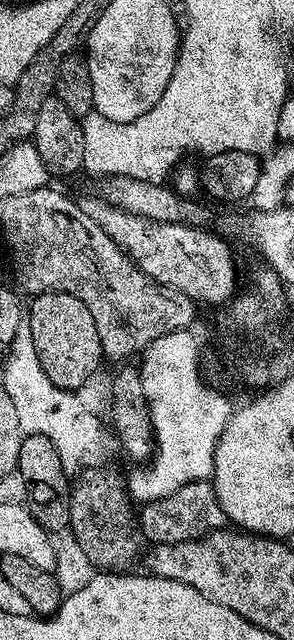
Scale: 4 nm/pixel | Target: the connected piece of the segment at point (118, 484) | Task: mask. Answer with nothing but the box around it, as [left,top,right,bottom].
[70,467,142,571]

